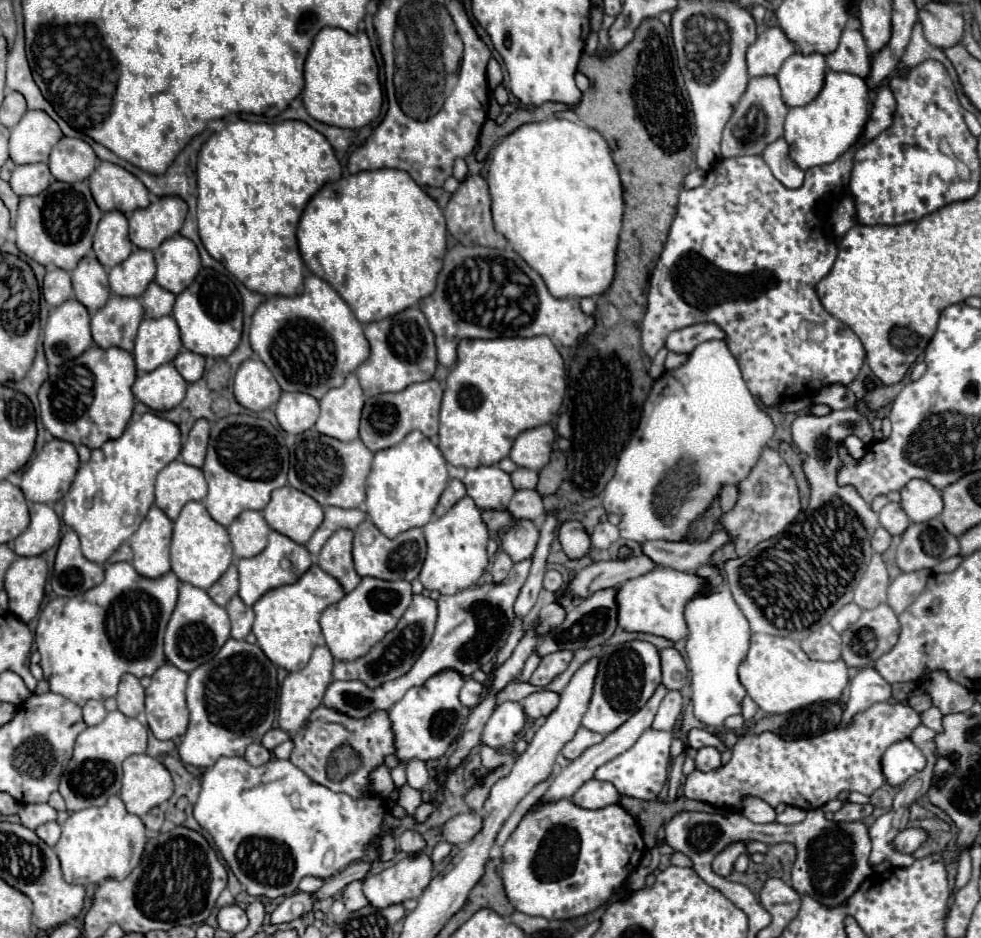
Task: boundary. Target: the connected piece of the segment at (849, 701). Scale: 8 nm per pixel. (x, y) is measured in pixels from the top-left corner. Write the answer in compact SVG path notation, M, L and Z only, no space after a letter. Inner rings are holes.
M872 667L860 669L856 673L856 677L850 679L840 727L848 727L856 713L866 711L874 703L888 701L890 697L892 697L890 683L886 683L876 669L872 669Z

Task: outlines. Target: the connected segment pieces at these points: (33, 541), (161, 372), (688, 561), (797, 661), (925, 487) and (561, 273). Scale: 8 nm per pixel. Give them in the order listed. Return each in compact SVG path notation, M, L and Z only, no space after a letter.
M46 503L30 505L30 525L14 541L16 555L32 557L48 551L60 537L60 519Z
M164 363L162 367L142 373L132 391L138 401L148 405L154 411L168 411L180 405L180 401L186 395L188 383L182 379L182 375L176 371L172 363Z
M716 529L706 541L646 541L642 545L644 553L662 567L672 567L676 571L696 571L700 565L710 563L714 551L732 541L726 529Z
M754 633L750 639L750 651L740 665L740 681L758 707L770 715L788 713L818 701L840 701L842 691L848 685L848 667L838 661L812 661L792 639Z
M912 479L900 491L902 509L912 523L924 523L942 513L942 495L924 479Z
M568 119L518 127L496 145L488 185L494 229L540 273L554 297L596 297L610 287L624 201L610 147L596 129Z

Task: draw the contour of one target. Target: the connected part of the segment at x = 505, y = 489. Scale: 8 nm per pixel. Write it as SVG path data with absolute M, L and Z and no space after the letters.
M496 465L468 469L464 485L478 509L506 509L514 497L510 475Z

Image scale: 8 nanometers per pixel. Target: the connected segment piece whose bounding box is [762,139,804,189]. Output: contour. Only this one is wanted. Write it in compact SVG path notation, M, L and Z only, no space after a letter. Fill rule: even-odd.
M776 139L766 147L762 153L766 165L774 173L776 179L780 179L788 189L798 189L804 181L804 171L796 167L796 163L788 157L788 143L784 139Z

